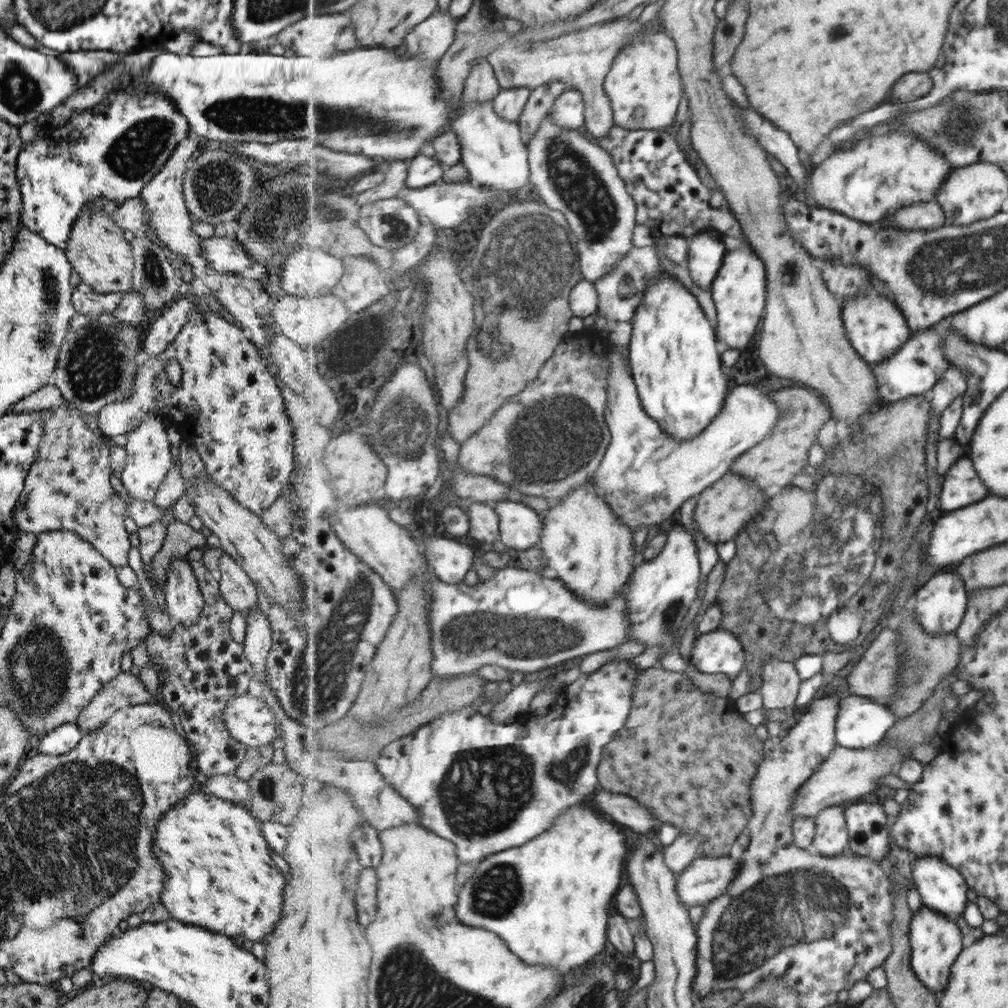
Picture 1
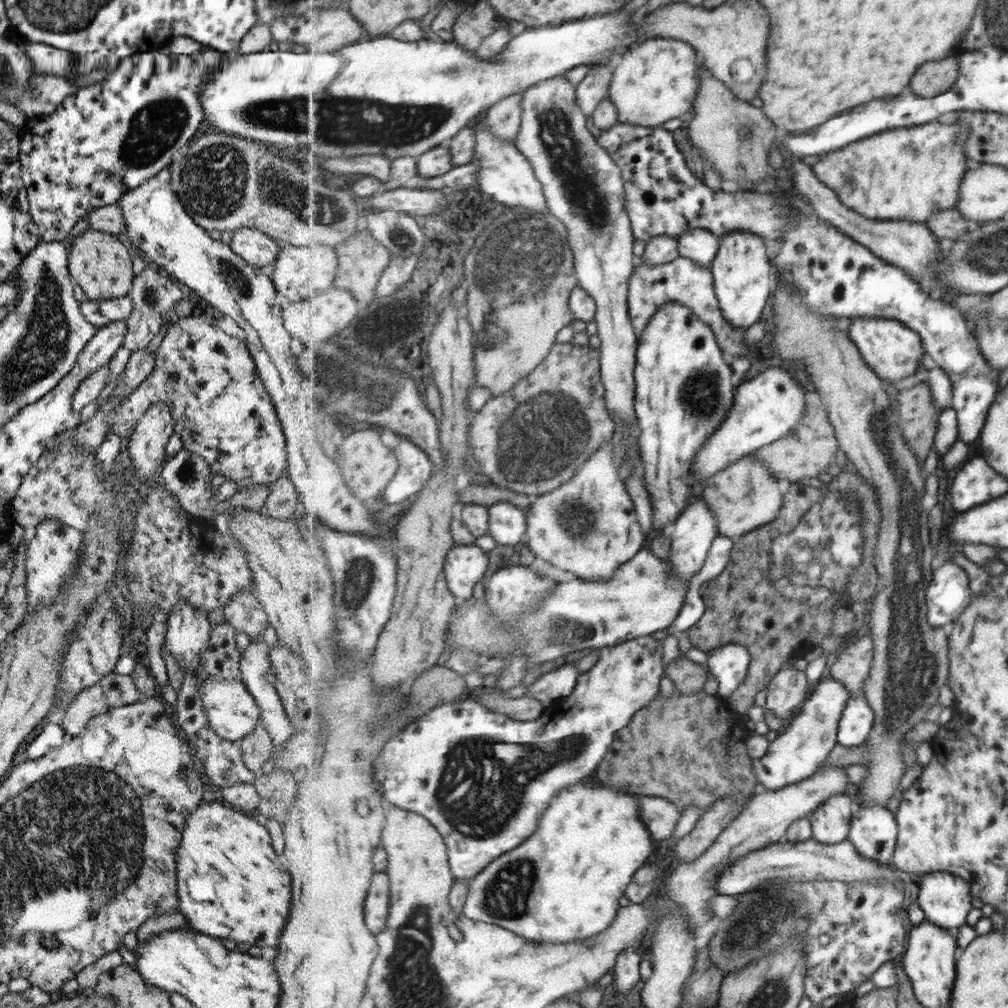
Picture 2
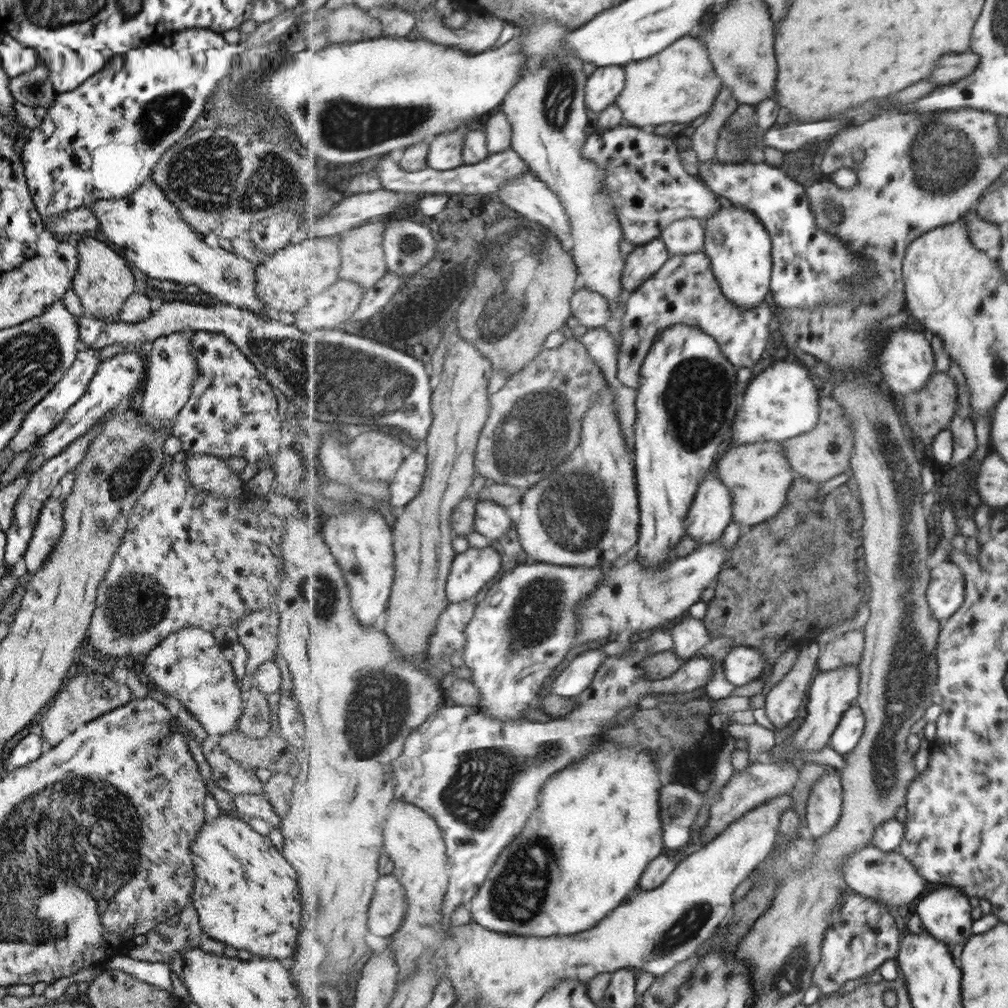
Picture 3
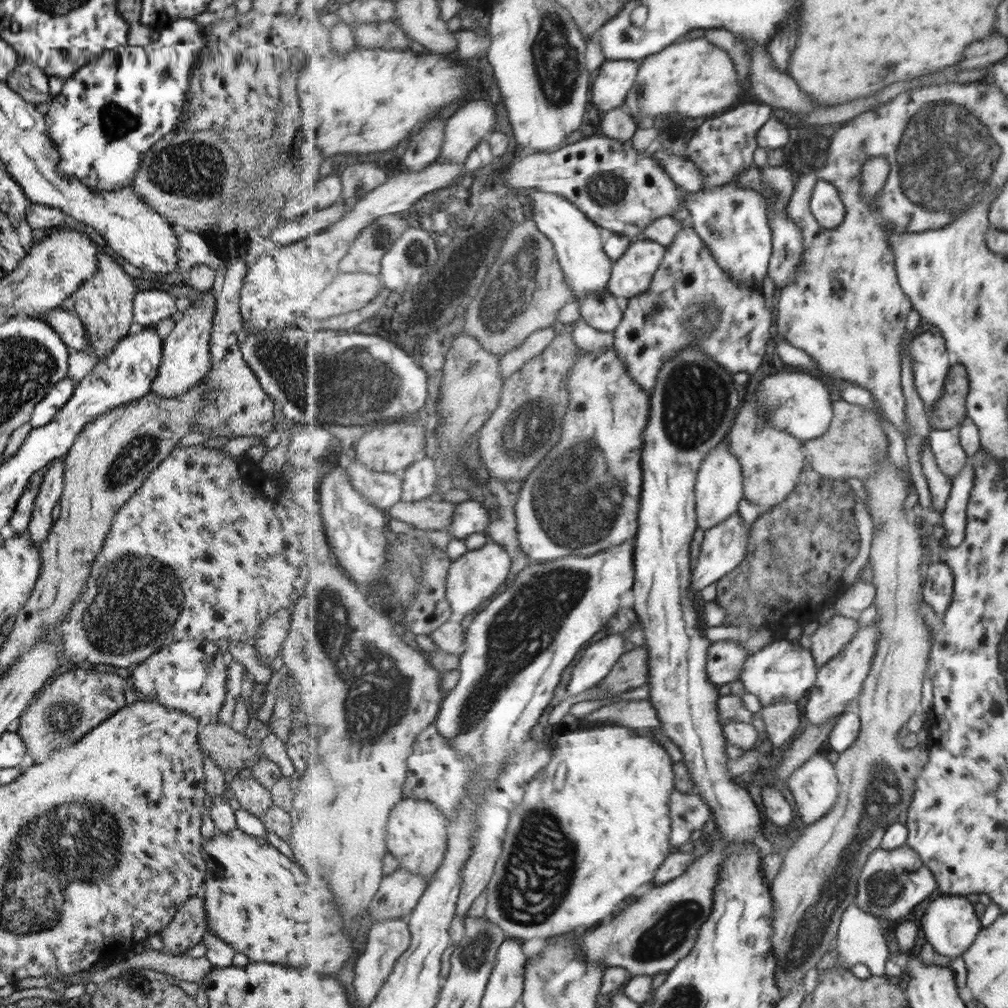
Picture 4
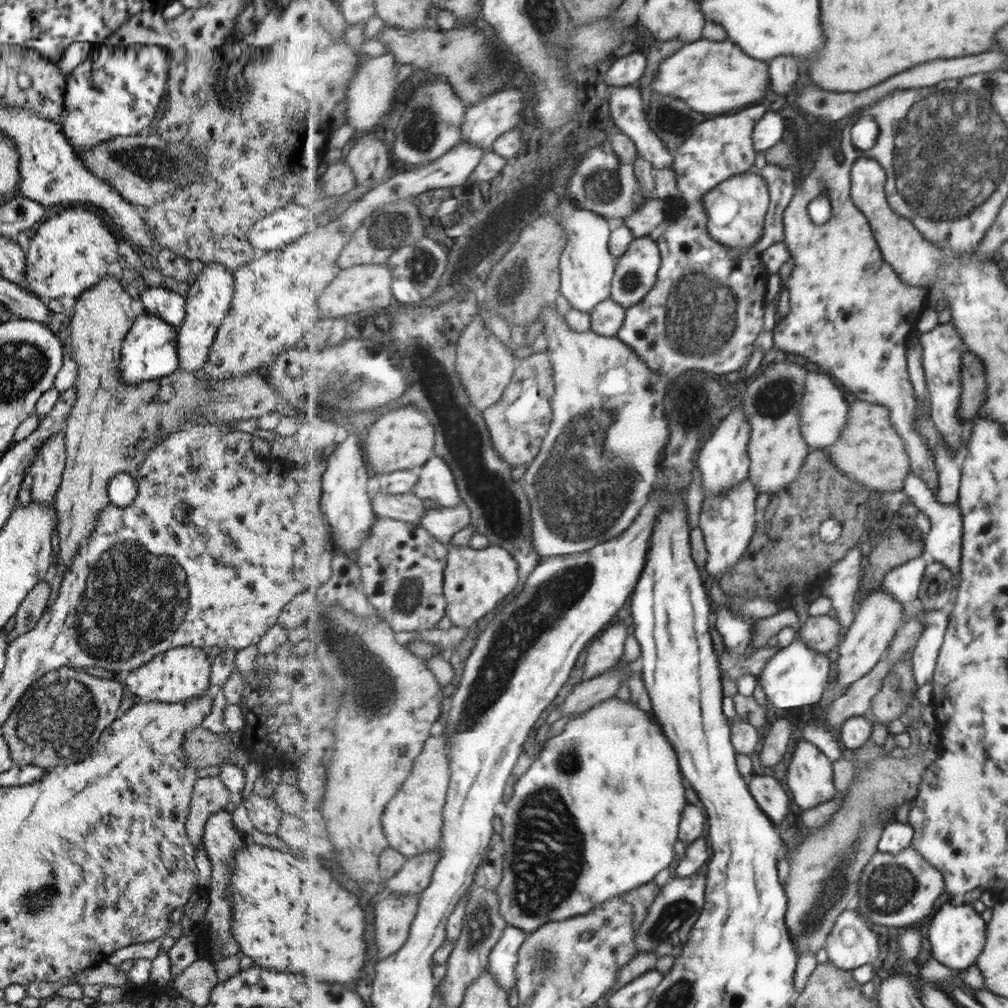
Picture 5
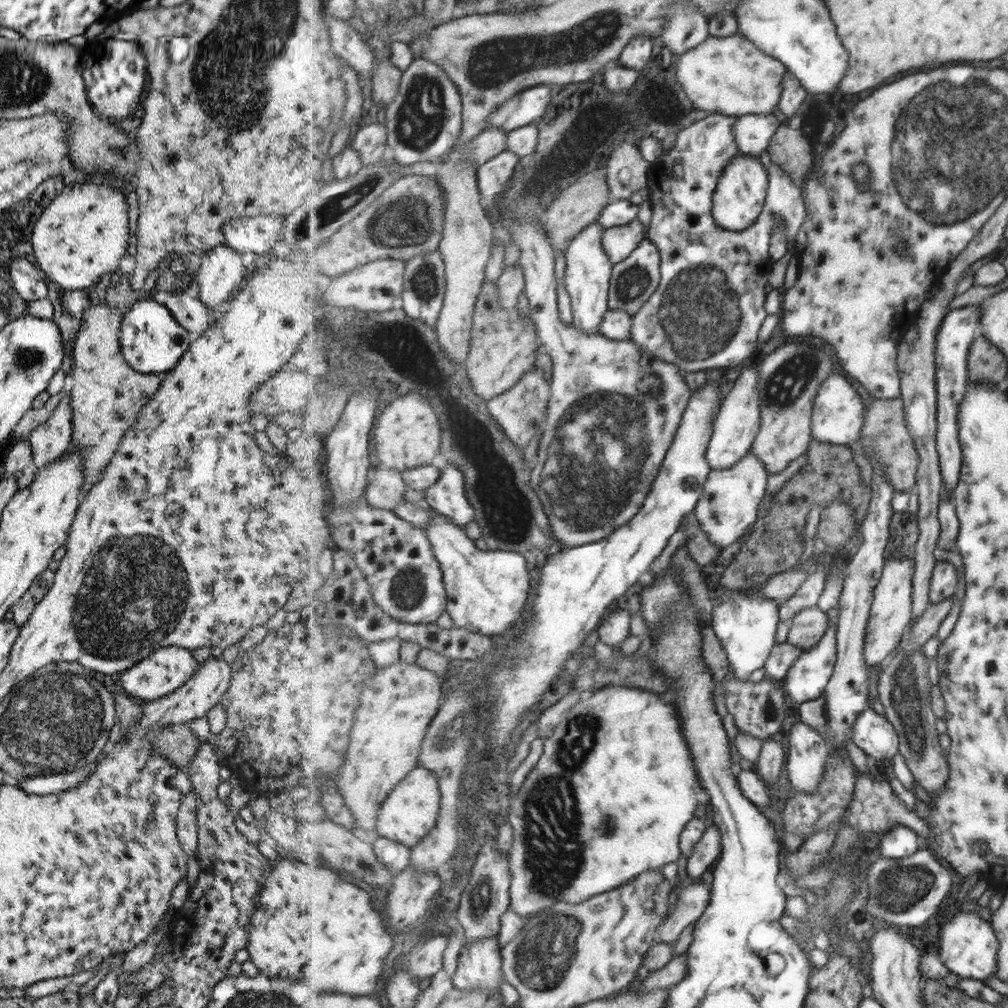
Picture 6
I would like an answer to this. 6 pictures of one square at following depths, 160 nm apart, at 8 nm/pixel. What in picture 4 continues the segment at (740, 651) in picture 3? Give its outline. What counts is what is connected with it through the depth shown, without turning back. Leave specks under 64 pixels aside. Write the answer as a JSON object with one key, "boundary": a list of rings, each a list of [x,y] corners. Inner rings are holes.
{"boundary":[[[783,639],[771,642],[753,653],[747,659],[739,680],[751,694],[760,698],[765,708],[787,700],[799,702],[803,696],[807,696],[805,692],[809,694],[814,688],[819,671],[820,666],[812,654],[812,649],[805,649],[795,642]]]}

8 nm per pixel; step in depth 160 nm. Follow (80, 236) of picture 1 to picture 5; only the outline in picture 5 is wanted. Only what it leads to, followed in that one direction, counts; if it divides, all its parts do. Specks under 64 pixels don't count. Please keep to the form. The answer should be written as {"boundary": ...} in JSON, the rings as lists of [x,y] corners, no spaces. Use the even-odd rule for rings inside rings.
{"boundary":[[[106,275],[96,285],[83,291],[75,298],[73,315],[70,317],[70,332],[68,344],[72,348],[72,359],[78,368],[75,377],[75,402],[67,416],[67,424],[63,432],[65,449],[65,466],[60,485],[54,496],[53,508],[56,510],[56,536],[59,539],[57,561],[65,568],[70,567],[78,546],[89,538],[98,512],[110,504],[107,496],[107,484],[115,474],[130,474],[133,476],[141,462],[145,460],[147,451],[159,440],[169,434],[179,432],[187,422],[195,422],[205,426],[207,422],[228,424],[238,419],[257,419],[278,409],[279,391],[261,374],[234,376],[222,378],[215,382],[204,382],[194,373],[173,371],[166,377],[137,385],[125,384],[118,375],[120,346],[127,330],[134,321],[135,314],[131,311],[131,300],[124,293],[118,279]]]}

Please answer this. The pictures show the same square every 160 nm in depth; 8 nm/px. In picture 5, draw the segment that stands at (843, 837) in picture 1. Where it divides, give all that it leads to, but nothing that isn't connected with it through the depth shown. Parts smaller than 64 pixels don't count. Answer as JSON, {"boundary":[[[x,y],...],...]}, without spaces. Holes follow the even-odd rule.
{"boundary":[[[807,740],[797,743],[786,778],[798,811],[835,798],[833,761],[815,743]]]}

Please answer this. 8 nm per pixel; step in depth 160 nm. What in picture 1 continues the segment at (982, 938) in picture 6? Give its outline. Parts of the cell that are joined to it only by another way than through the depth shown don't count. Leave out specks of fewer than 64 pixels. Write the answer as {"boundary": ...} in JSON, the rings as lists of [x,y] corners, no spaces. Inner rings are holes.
{"boundary":[[[941,857],[915,858],[912,862],[912,877],[925,907],[945,916],[954,914],[962,917],[966,913],[969,900],[967,892],[969,892],[970,887],[963,877],[962,871],[951,866],[946,859]]]}

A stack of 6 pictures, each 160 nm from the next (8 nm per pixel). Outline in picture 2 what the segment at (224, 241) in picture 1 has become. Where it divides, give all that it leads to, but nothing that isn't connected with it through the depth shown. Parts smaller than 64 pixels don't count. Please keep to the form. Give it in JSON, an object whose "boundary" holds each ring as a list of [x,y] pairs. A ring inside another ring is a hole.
{"boundary":[[[241,227],[232,231],[228,247],[250,265],[267,266],[276,259],[275,238],[256,228]]]}

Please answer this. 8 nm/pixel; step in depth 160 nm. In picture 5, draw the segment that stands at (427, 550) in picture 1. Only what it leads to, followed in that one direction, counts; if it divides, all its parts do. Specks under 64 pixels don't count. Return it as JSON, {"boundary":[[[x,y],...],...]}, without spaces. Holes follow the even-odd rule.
{"boundary":[[[448,543],[450,548],[449,562],[446,566],[444,593],[446,594],[446,615],[453,621],[454,626],[475,626],[487,614],[497,610],[509,594],[519,584],[519,564],[511,552],[505,547],[490,545],[476,550],[465,545],[461,548]]]}

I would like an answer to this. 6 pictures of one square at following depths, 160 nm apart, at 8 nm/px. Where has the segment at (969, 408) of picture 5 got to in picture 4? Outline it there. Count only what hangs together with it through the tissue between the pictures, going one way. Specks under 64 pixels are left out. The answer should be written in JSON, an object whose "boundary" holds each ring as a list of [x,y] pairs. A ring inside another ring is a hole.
{"boundary":[[[954,361],[943,398],[928,412],[931,426],[939,430],[960,428],[968,417],[966,405],[970,390],[971,381],[966,366]]]}

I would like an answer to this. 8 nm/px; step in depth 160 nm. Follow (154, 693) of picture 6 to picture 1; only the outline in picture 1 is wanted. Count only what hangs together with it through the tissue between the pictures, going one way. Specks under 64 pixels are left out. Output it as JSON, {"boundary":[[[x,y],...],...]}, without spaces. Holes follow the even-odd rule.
{"boundary":[[[185,558],[171,561],[162,591],[170,623],[174,626],[193,626],[204,602]],[[233,693],[222,710],[227,732],[246,747],[276,744],[279,729],[273,713],[262,701],[248,693]]]}

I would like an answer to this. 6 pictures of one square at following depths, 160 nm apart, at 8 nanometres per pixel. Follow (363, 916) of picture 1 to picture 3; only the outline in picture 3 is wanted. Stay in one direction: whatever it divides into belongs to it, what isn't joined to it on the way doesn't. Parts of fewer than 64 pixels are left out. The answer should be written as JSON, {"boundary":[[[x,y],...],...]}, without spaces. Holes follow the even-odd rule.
{"boundary":[[[382,875],[370,905],[370,932],[377,937],[391,938],[401,928],[407,911],[409,902],[403,884],[397,876]]]}

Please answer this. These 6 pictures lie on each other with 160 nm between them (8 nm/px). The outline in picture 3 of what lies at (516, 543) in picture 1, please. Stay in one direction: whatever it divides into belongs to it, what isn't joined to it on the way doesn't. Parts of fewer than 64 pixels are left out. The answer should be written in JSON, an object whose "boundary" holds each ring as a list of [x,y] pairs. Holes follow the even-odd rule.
{"boundary":[[[477,500],[474,530],[487,540],[499,540],[506,537],[513,528],[513,522],[505,506],[490,500]]]}

